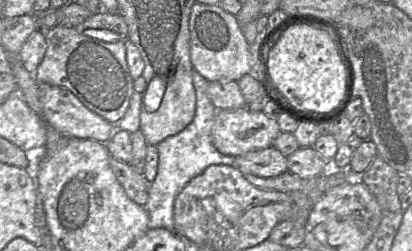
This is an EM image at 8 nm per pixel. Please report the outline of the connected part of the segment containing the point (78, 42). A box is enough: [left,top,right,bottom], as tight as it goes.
[34,25,134,125]

